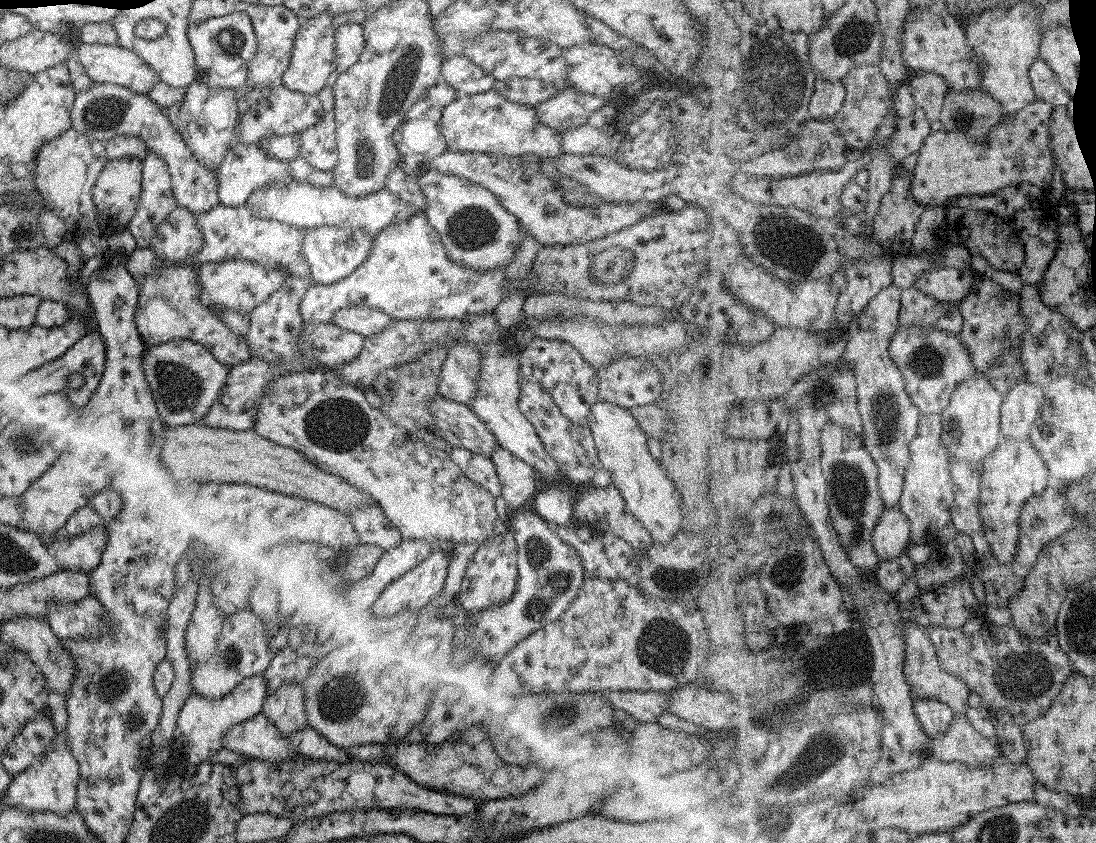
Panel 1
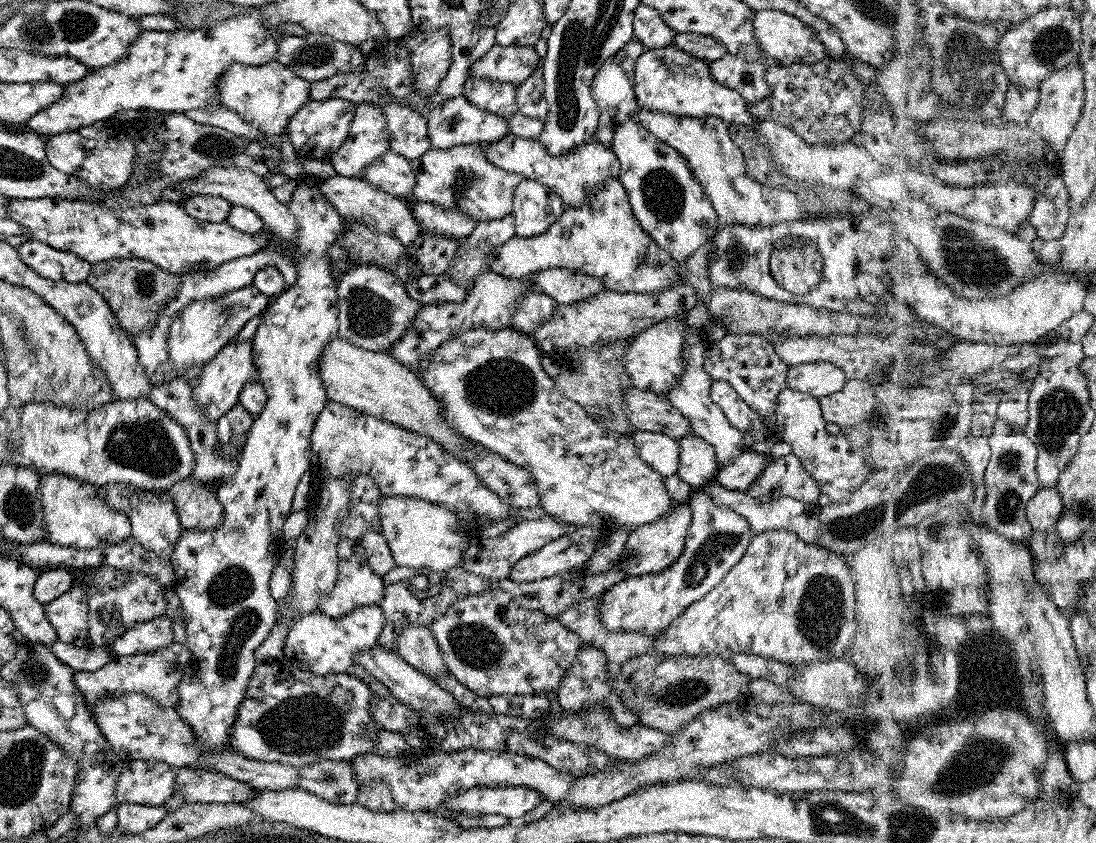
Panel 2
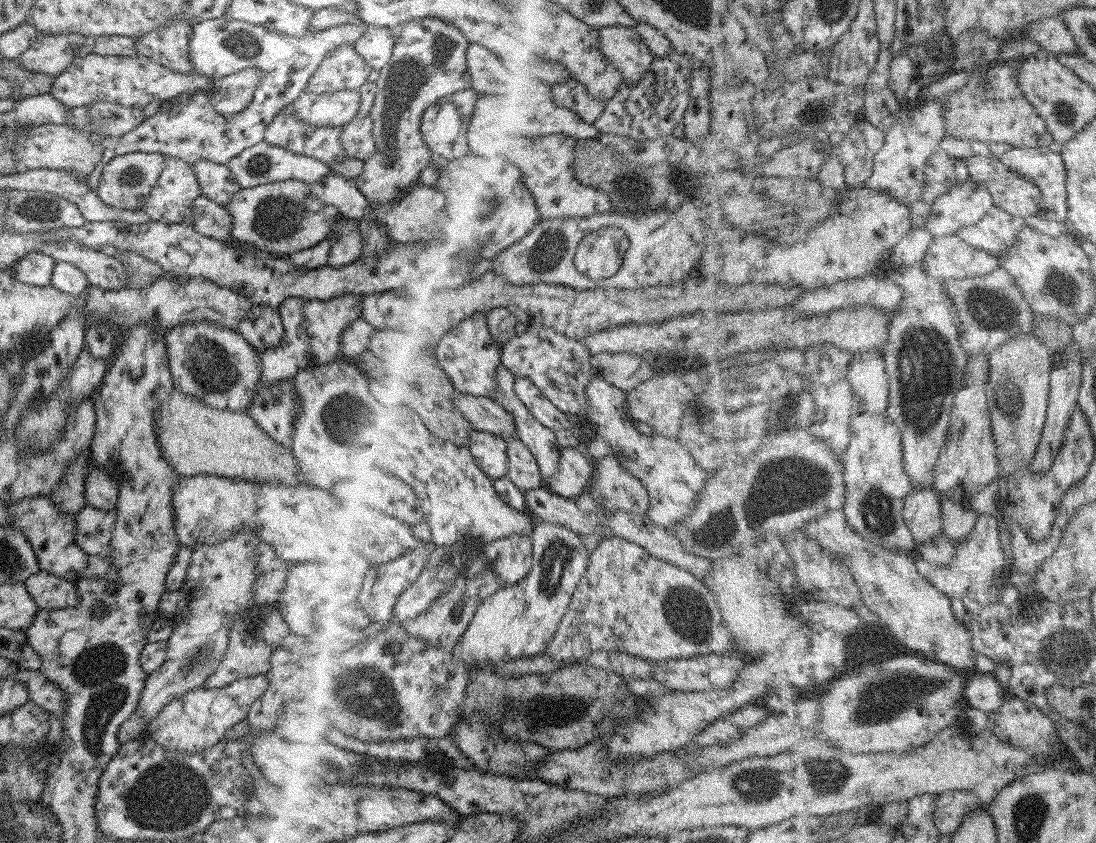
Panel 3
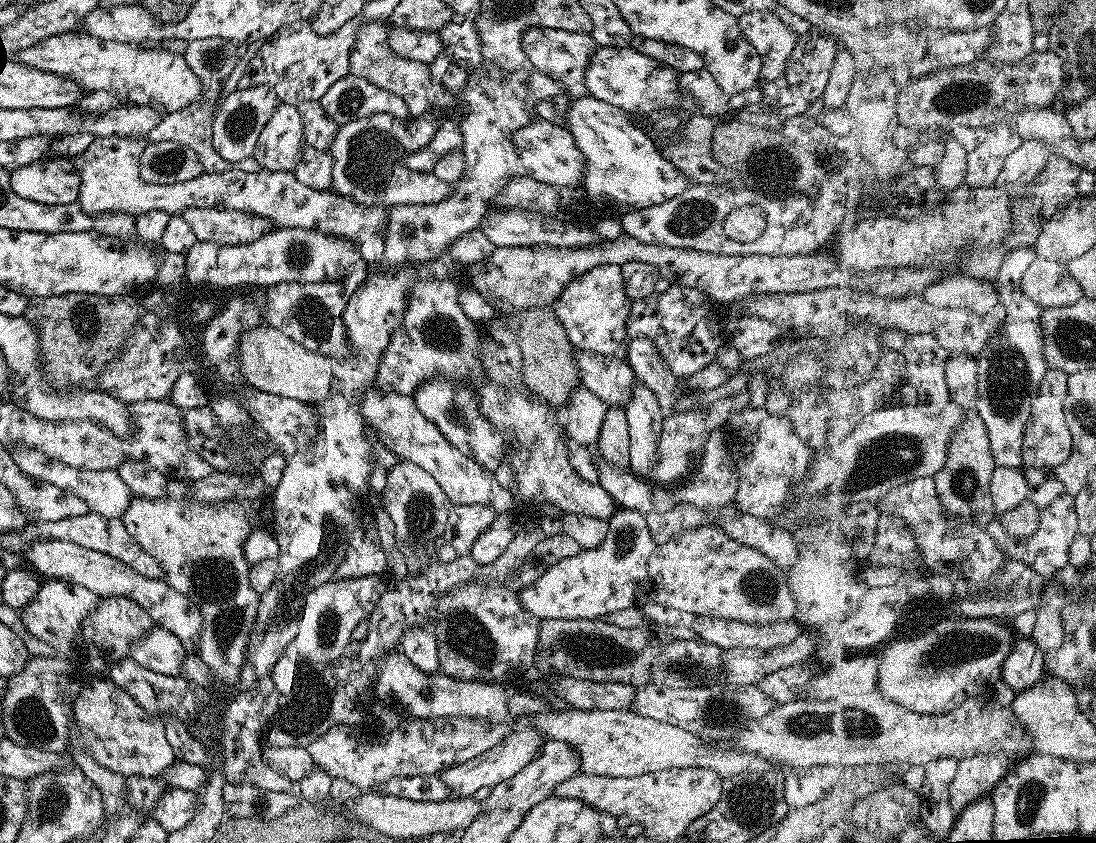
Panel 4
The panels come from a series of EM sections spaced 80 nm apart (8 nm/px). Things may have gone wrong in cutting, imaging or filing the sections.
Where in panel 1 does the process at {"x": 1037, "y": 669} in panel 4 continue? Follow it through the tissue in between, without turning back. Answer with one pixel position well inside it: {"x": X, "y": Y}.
{"x": 937, "y": 717}

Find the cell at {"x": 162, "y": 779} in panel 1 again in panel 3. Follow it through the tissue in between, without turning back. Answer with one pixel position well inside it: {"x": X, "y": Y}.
{"x": 147, "y": 793}

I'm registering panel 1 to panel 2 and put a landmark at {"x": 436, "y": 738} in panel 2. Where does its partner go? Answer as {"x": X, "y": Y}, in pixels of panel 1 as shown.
{"x": 299, "y": 805}

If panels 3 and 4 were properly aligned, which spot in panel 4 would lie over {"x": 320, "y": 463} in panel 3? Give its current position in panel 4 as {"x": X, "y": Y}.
{"x": 410, "y": 367}

